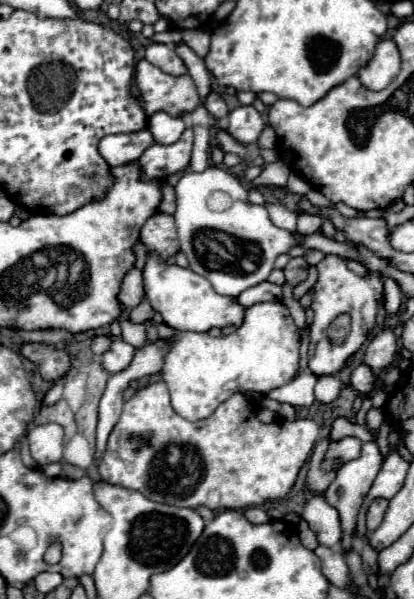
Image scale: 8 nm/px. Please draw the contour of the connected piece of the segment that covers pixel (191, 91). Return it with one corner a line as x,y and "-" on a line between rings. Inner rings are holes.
146,59
138,61
134,79
148,117
158,111
166,111
172,117
182,117
184,113
194,111
200,103
200,95
190,75
168,75

